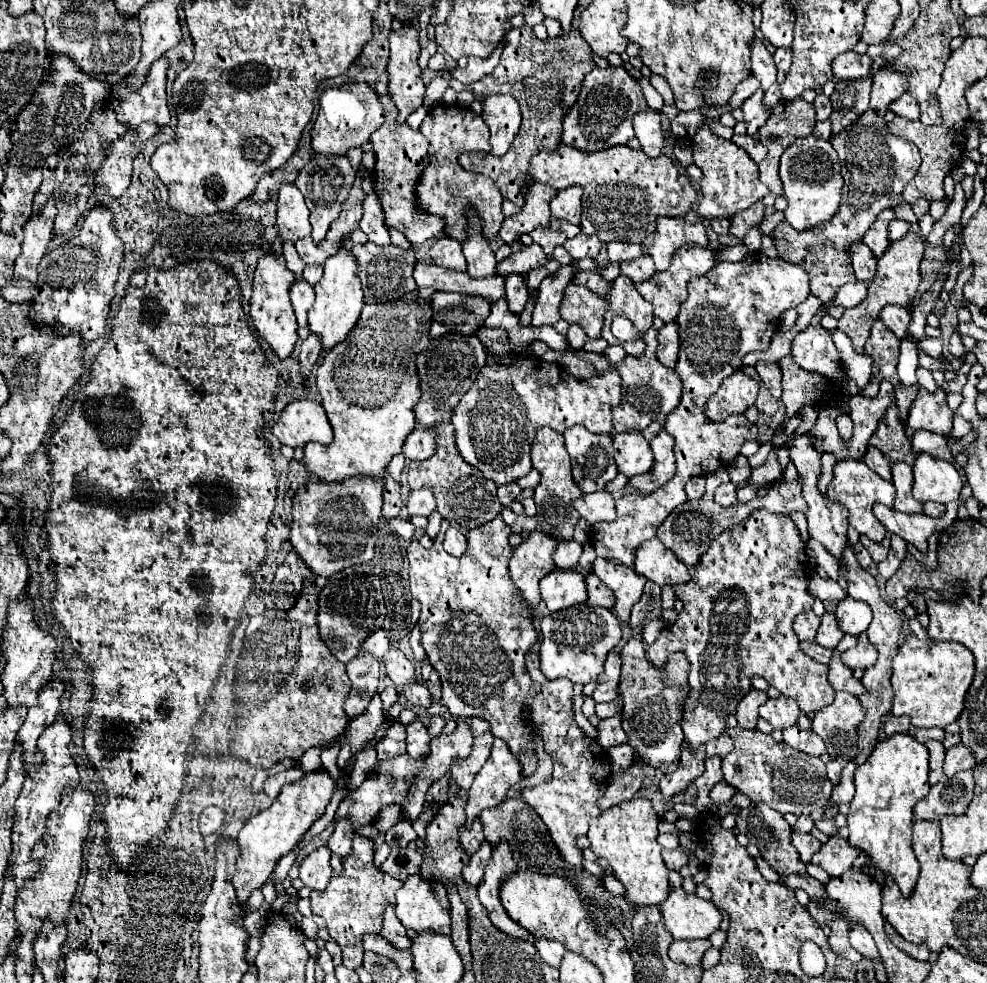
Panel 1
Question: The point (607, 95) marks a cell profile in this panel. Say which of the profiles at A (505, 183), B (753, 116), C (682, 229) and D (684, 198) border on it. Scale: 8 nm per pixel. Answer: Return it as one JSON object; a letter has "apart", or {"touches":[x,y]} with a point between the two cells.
{"A":{"touches":[572,105]},"B":"apart","C":"apart","D":{"touches":[590,151]}}

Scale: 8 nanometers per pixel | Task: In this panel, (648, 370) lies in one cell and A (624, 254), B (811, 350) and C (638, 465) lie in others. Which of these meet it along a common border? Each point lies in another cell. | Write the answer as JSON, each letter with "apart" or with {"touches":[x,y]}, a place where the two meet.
{"A":"apart","B":"apart","C":{"touches":[628,430]}}

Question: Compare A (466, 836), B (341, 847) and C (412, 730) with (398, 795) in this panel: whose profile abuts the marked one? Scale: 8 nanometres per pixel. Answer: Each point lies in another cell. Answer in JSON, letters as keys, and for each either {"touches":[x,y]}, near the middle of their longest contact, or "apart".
{"A":"apart","B":{"touches":[349,821]},"C":{"touches":[423,756]}}

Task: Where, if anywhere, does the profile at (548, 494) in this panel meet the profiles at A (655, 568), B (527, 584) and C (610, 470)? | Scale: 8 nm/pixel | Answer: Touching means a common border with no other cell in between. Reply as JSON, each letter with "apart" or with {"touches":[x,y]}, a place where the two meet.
{"A":"apart","B":{"touches":[548,533]},"C":{"touches":[570,465]}}

